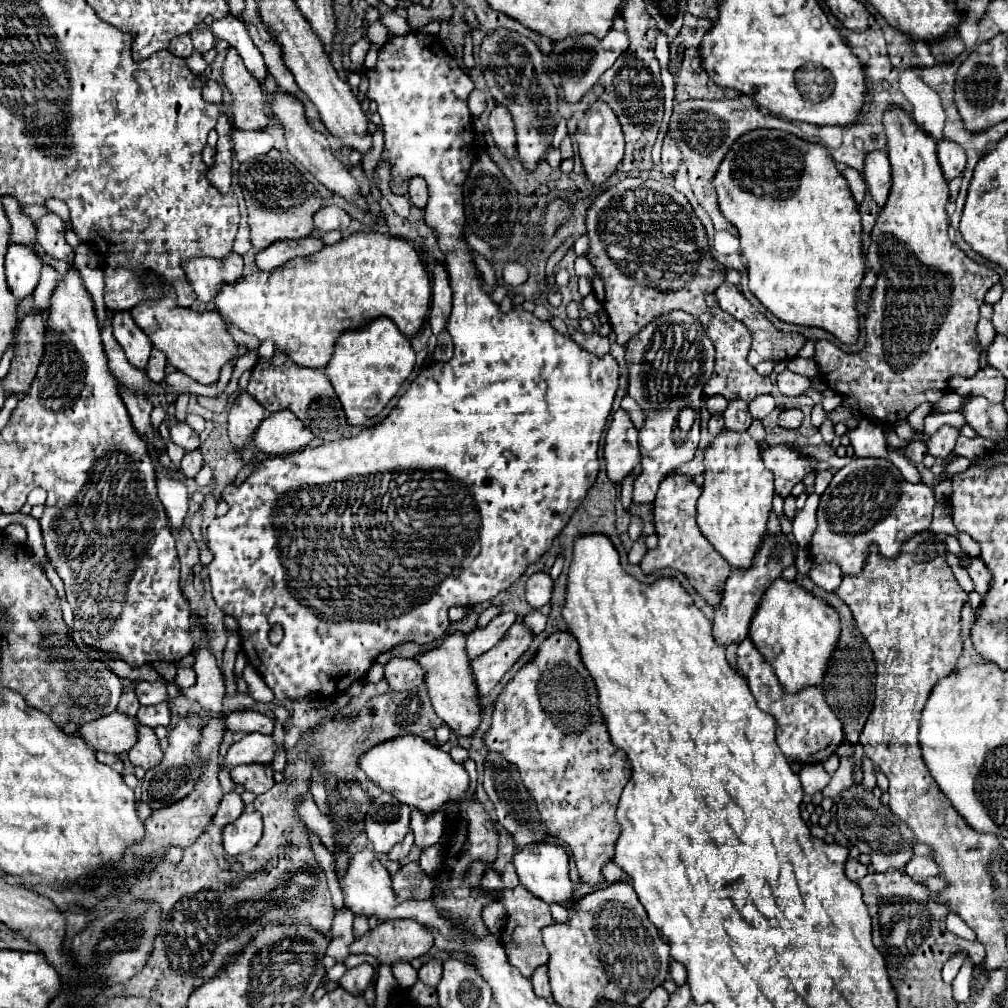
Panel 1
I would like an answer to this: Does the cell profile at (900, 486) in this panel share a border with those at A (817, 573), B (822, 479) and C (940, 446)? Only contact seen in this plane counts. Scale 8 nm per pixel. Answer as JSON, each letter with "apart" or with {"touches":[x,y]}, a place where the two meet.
{"A":{"touches":[830,561]},"B":{"touches":[829,483]},"C":"apart"}

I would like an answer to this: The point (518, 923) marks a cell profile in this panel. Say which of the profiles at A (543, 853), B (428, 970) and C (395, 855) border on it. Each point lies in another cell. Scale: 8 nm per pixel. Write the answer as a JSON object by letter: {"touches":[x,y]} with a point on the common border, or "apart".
{"A":{"touches":[533,894]},"B":"apart","C":"apart"}

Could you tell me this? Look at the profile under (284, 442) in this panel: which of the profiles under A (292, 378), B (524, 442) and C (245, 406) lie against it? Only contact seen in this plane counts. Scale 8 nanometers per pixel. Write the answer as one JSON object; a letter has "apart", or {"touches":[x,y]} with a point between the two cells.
{"A":{"touches":[297,419]},"B":{"touches":[287,453]},"C":{"touches":[258,425]}}

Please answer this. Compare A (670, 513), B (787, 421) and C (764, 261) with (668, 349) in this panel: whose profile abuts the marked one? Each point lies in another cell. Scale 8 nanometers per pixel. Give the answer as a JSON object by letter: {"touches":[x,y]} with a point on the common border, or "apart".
{"A":{"touches":[659,486]},"B":"apart","C":"apart"}

